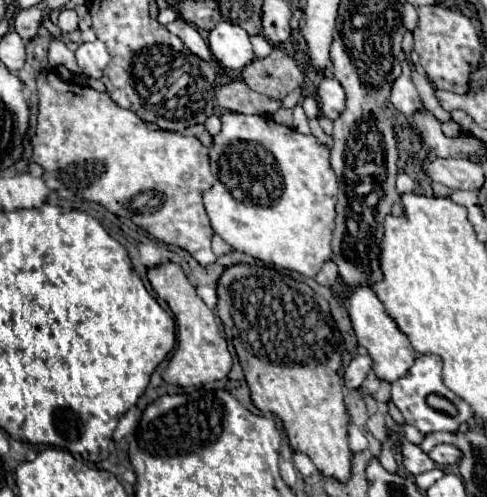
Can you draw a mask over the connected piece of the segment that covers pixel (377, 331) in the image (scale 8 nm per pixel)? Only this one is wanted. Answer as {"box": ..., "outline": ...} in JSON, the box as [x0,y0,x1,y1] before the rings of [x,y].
{"box":[347,285,417,383],"outline":[[[363,285],[349,287],[347,289],[347,309],[349,309],[349,317],[353,321],[353,329],[357,333],[359,343],[367,349],[367,355],[373,359],[375,375],[389,383],[393,383],[393,379],[399,379],[401,375],[405,375],[405,371],[409,371],[409,367],[415,363],[417,355],[409,347],[409,341],[405,339],[405,335],[401,335],[401,331],[397,331],[397,325],[393,323],[393,319],[389,319],[389,315],[385,315],[385,309],[381,307],[381,301],[377,299],[377,295],[369,287],[363,287]]]}

